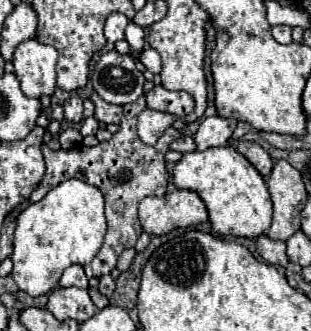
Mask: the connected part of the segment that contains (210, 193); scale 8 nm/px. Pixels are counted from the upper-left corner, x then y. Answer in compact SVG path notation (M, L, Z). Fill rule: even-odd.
M230 145L212 147L202 153L184 153L174 167L172 183L176 185L176 189L198 193L208 209L212 231L216 231L218 235L254 239L266 233L272 223L272 201L264 179L252 167L252 163Z

